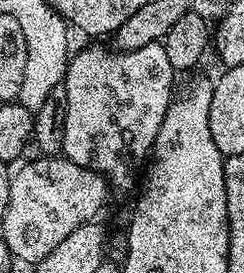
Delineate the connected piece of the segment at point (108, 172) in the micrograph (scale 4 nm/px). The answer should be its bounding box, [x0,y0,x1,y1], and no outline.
[62,42,177,192]

